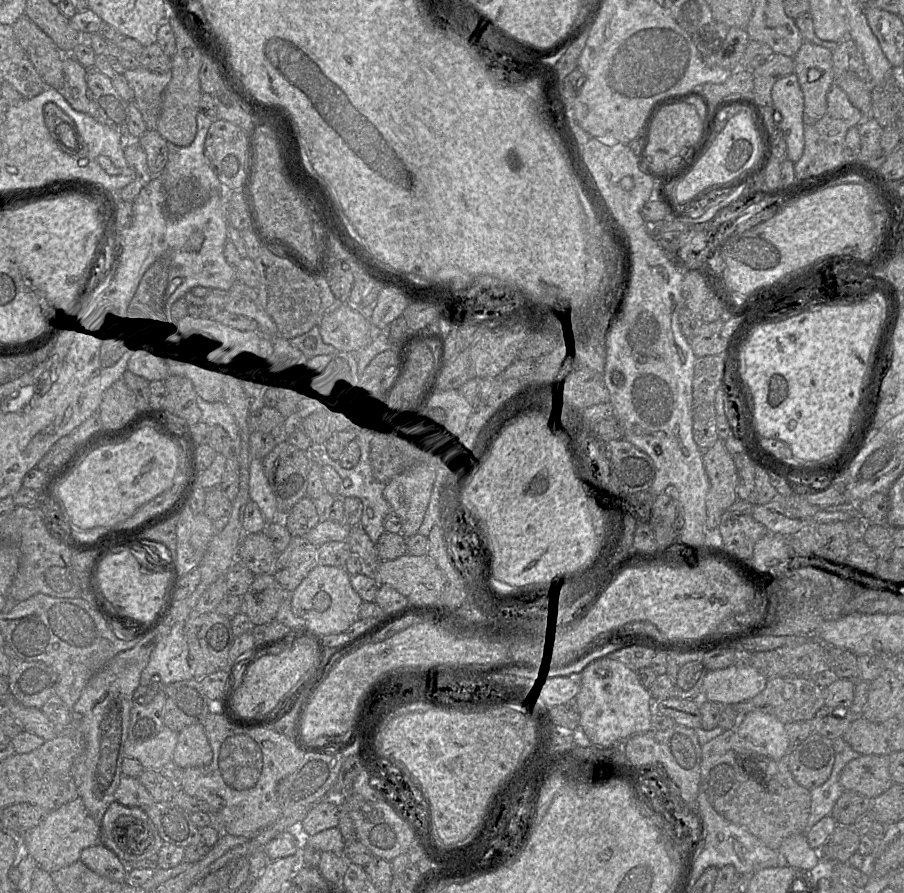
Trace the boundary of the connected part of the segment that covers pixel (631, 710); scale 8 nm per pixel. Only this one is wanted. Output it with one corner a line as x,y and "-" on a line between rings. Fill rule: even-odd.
602,657
580,673
580,691
574,699
579,714
578,732
592,744
613,748
632,735
651,729
654,700
639,681
636,671
620,661

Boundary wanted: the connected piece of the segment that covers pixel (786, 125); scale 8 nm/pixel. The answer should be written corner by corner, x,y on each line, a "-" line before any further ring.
794,73
777,80
771,91
773,107
782,115
779,127
787,144
788,160
796,163
802,156
804,138
804,96

